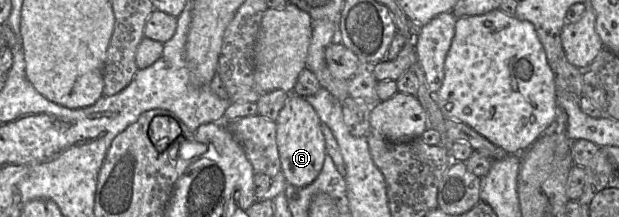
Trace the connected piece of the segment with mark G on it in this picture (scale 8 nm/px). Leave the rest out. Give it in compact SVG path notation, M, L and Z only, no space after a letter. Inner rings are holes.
M289 94L275 123L281 171L286 182L295 187L305 187L311 184L318 177L326 155L325 139L321 129L322 122L316 111L304 97Z

